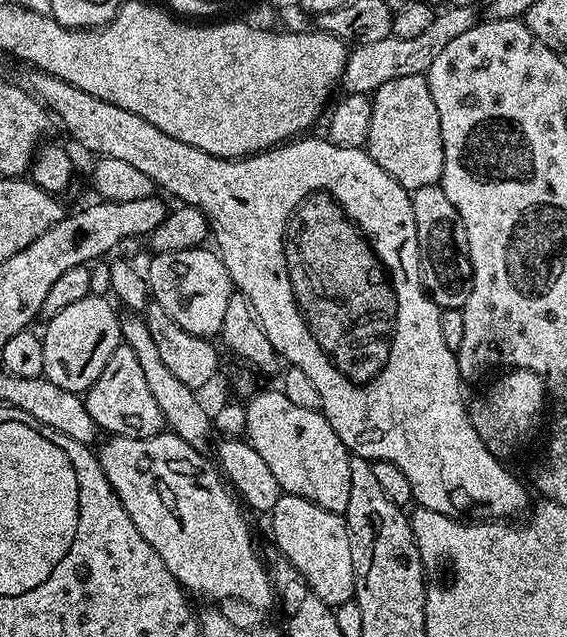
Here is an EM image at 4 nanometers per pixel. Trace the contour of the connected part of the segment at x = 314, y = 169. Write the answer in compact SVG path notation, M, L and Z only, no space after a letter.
M30 69L25 73L29 74L19 78L20 85L24 86L56 121L57 118L61 121L62 128L83 149L90 150L93 156L123 160L126 164L139 168L139 172L144 172L153 181L154 187L161 189L162 186L166 190L164 191L166 195L174 194L175 197L181 198L177 200L184 205L194 206L199 208L199 212L203 212L203 216L209 220L212 241L217 241L216 253L227 268L234 287L240 294L247 296L247 300L251 300L259 324L263 332L267 332L267 340L271 340L271 348L275 348L278 359L284 360L290 366L303 368L304 374L311 376L315 389L319 391L321 397L320 411L331 424L331 428L335 428L339 440L343 440L350 455L367 458L372 463L393 462L403 472L403 476L407 476L407 481L411 484L413 502L417 506L431 508L431 512L439 512L448 518L509 520L514 517L512 514L526 513L530 502L524 484L505 467L506 463L502 459L496 458L485 447L483 440L479 440L479 432L475 432L469 419L467 398L461 395L463 379L457 367L457 356L455 351L447 348L447 343L443 341L443 332L439 329L442 309L433 303L432 298L425 293L425 287L421 285L419 244L415 232L415 212L411 208L410 191L403 189L391 176L387 176L387 172L383 172L383 168L375 164L375 160L368 152L364 149L339 148L324 137L321 139L301 136L296 140L289 140L284 144L263 150L259 154L251 154L243 158L216 158L199 148L191 148L191 144L183 144L167 136L167 132L159 132L159 128L155 128L155 124L147 124L143 116L135 116L135 112L127 112L127 108L107 104L107 100L99 100L55 76L44 74L42 70Z

